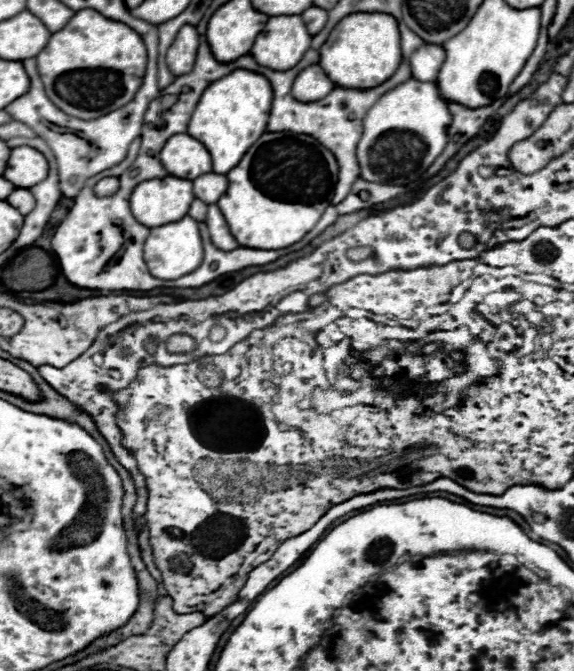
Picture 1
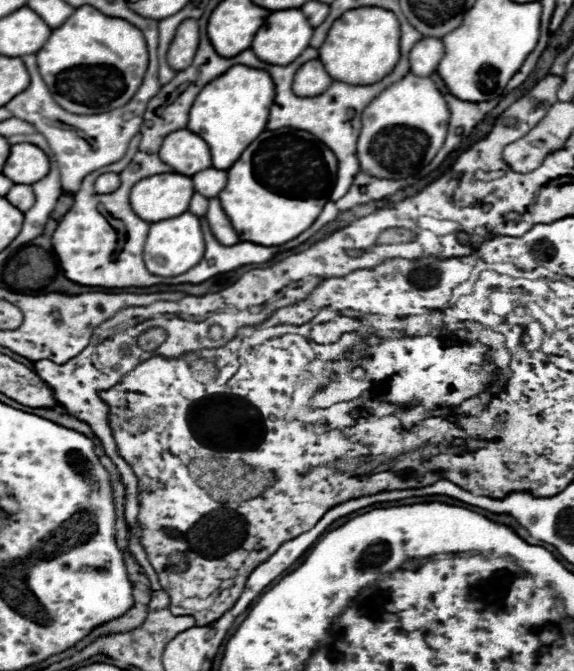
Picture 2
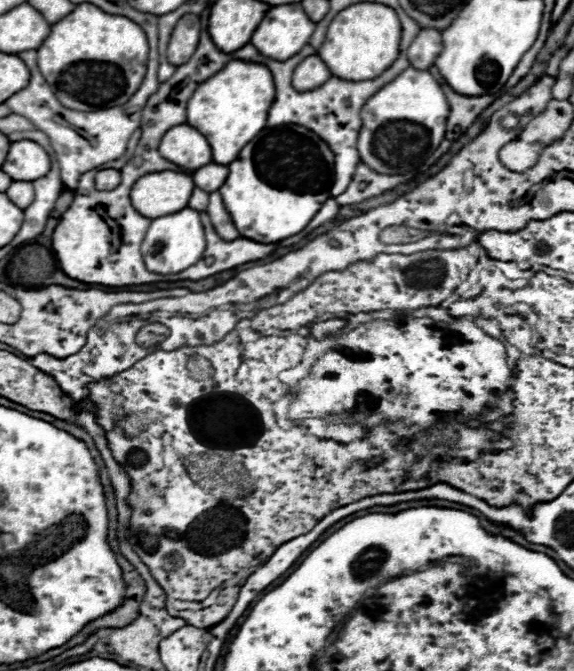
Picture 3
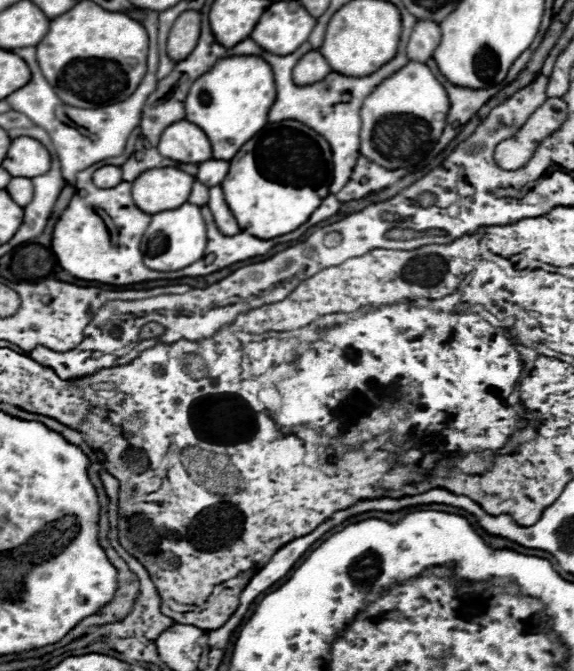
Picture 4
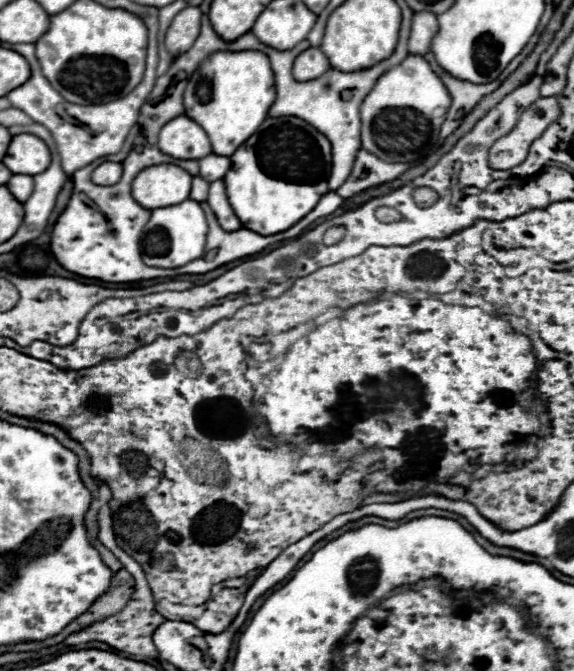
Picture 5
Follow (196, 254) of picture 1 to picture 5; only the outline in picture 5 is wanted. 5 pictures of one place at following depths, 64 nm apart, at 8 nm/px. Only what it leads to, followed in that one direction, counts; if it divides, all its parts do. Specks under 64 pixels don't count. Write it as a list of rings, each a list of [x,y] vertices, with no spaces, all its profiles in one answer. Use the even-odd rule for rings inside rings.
[[[186,198],[180,204],[156,208],[156,210],[152,210],[152,216],[146,222],[144,234],[140,238],[142,260],[148,266],[158,266],[158,268],[184,266],[204,254],[206,234],[208,234],[208,222],[206,222],[206,214],[204,214],[200,202]]]

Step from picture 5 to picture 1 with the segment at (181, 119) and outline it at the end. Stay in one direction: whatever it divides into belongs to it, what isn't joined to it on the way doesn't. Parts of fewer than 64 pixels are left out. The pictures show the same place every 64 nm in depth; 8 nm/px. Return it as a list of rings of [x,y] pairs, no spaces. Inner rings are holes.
[[[174,134],[166,140],[160,150],[160,162],[170,176],[194,180],[198,174],[212,172],[210,152],[204,150],[202,142],[184,134]]]

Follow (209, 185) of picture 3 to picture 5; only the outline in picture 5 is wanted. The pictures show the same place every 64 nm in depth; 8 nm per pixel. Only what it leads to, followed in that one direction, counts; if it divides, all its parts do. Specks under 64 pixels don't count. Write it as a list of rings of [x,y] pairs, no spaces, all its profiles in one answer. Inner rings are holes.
[[[216,154],[200,158],[198,162],[200,162],[200,176],[206,178],[208,182],[224,178],[224,174],[230,168],[230,158],[222,158],[222,156],[216,156]]]

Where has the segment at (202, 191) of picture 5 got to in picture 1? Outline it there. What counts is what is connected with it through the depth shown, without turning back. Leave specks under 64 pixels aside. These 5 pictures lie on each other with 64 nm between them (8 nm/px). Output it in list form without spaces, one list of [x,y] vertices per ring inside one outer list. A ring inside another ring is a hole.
[[[194,198],[194,202],[192,202],[188,214],[190,214],[192,218],[198,218],[198,222],[202,222],[202,220],[206,218],[206,208],[208,208],[206,202],[202,202],[200,198]]]

